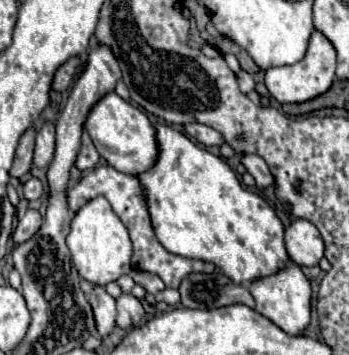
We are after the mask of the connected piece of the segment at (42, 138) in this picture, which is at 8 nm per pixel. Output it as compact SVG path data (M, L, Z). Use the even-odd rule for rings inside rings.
M45 121L43 127L37 131L35 141L35 159L33 163L37 167L49 167L55 153L55 125L51 121Z

